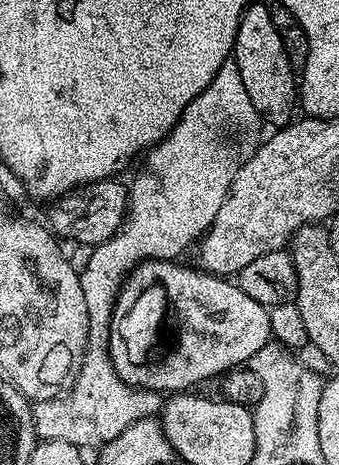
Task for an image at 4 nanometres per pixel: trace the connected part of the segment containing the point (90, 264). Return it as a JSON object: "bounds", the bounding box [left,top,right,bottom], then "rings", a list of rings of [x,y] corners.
{"bounds":[31,57,261,448],"rings":[[[229,57],[225,60],[225,64],[221,64],[221,68],[217,68],[217,76],[213,76],[213,80],[209,80],[209,88],[205,88],[201,92],[201,96],[197,96],[185,108],[185,112],[177,120],[177,124],[171,130],[171,133],[158,142],[155,146],[150,147],[146,151],[145,157],[142,159],[143,167],[139,170],[139,175],[136,176],[132,182],[129,182],[129,193],[127,195],[127,215],[121,224],[121,228],[113,236],[109,236],[109,240],[105,240],[100,246],[94,247],[90,251],[91,259],[88,260],[84,266],[79,270],[79,279],[81,280],[81,292],[85,292],[85,312],[87,313],[87,351],[83,354],[83,363],[79,369],[77,380],[73,384],[73,388],[67,391],[62,398],[50,398],[44,402],[34,403],[31,407],[31,415],[33,416],[33,424],[35,425],[35,433],[40,439],[50,440],[52,438],[59,438],[63,442],[68,442],[80,448],[86,446],[94,446],[100,448],[106,445],[107,442],[113,440],[114,437],[121,436],[125,428],[129,428],[135,421],[142,418],[155,418],[161,410],[161,394],[158,390],[140,390],[134,386],[129,386],[121,380],[121,376],[115,371],[115,366],[111,363],[111,354],[107,350],[107,341],[109,340],[109,328],[111,327],[111,310],[115,306],[115,298],[119,294],[119,287],[123,285],[124,278],[130,275],[134,266],[139,265],[140,262],[150,262],[152,260],[175,260],[187,250],[187,246],[194,247],[196,243],[202,239],[206,234],[207,229],[213,224],[213,220],[217,216],[217,212],[221,212],[221,204],[225,204],[225,196],[229,192],[229,188],[233,184],[235,174],[239,169],[259,149],[261,135],[259,135],[259,125],[261,119],[257,108],[253,108],[253,100],[249,100],[249,91],[245,89],[245,80],[241,80],[241,71],[237,68],[234,57]]]}

